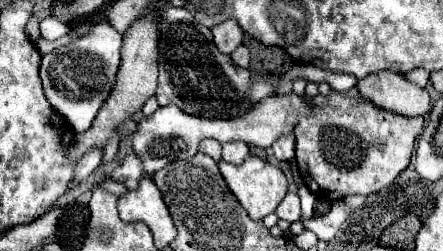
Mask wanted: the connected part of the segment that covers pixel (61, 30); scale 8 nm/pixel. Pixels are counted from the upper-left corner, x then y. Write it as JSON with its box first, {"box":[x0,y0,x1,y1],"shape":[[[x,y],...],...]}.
{"box":[40,16,70,40],"shape":[[[46,16],[40,22],[40,34],[42,34],[44,40],[58,40],[58,38],[66,36],[68,32],[70,32],[70,24],[68,22],[62,22],[56,16]]]}

